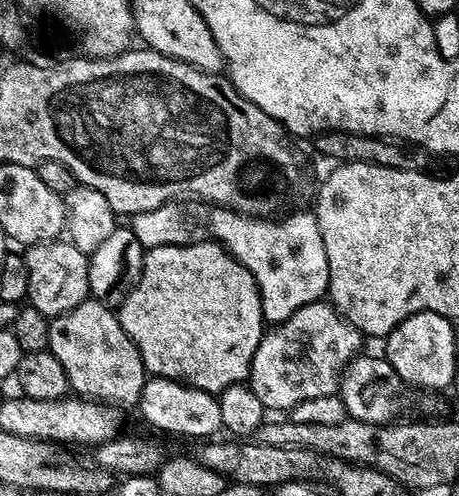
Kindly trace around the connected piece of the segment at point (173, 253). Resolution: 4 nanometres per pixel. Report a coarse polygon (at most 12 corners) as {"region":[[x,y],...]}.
{"region":[[223,245],[148,249],[117,317],[150,377],[248,381],[255,278]]}

